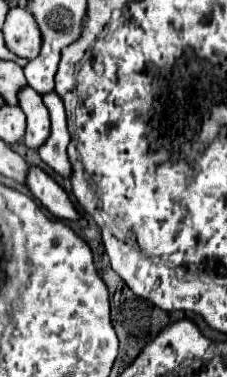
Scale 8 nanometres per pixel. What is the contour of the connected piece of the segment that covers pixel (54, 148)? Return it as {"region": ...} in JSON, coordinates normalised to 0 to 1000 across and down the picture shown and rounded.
{"region":[[[233,239],[189,255],[189,271],[225,302],[225,355],[216,355],[216,371],[198,371],[198,382],[172,393],[172,414],[242,456],[260,456],[269,467],[295,472],[313,456],[313,435],[304,435],[295,403],[286,403],[295,382],[304,382],[304,350],[295,350],[295,324],[286,324],[278,265]]]}

